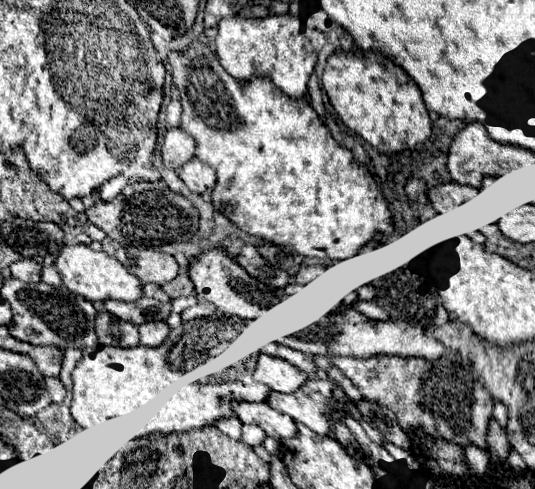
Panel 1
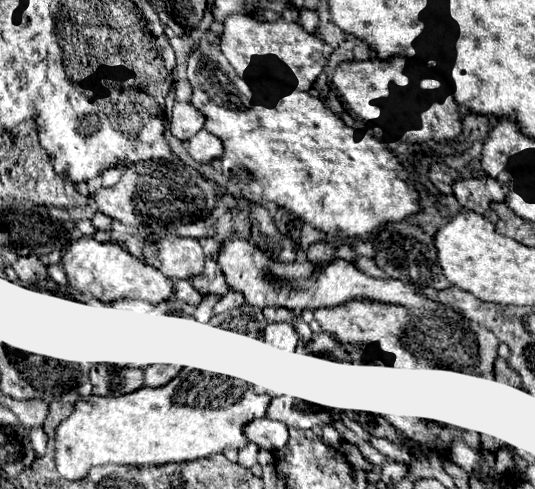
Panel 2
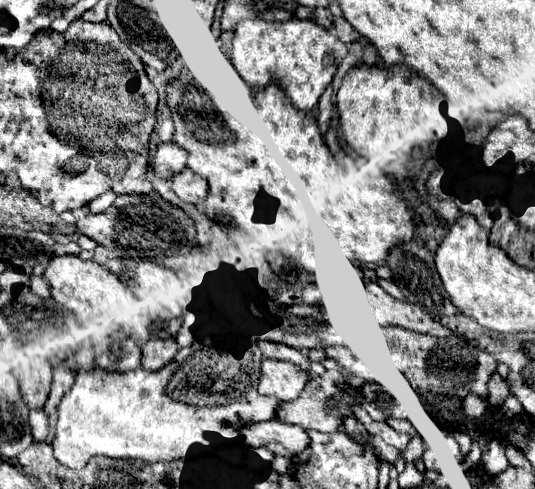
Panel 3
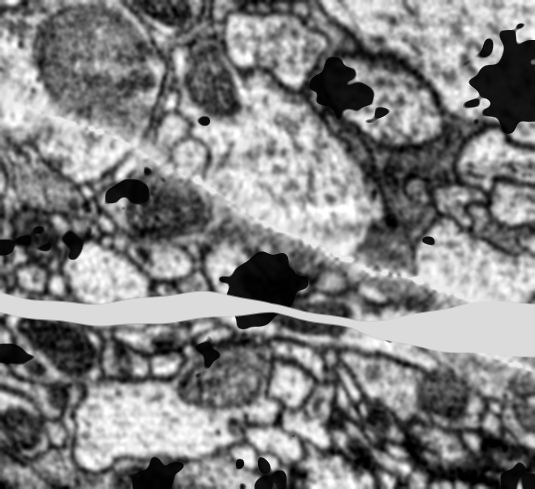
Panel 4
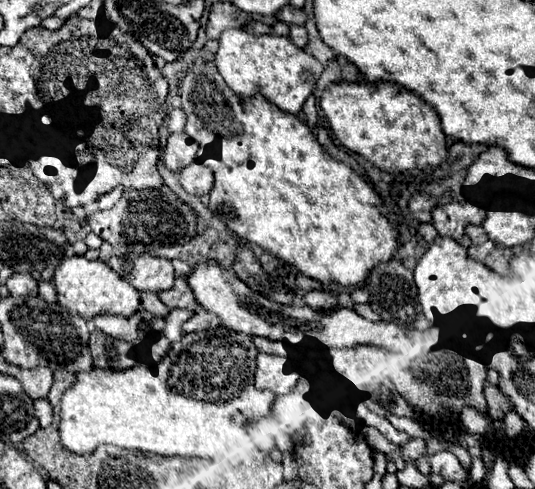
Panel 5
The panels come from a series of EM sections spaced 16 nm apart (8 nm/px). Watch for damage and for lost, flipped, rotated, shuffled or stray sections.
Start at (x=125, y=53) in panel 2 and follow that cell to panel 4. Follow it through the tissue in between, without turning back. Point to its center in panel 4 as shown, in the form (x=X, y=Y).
(x=72, y=76)

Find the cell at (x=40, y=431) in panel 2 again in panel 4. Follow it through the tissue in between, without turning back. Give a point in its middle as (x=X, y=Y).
(x=58, y=432)

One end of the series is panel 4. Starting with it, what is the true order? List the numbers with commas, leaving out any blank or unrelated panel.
4, 1, 3, 5, 2

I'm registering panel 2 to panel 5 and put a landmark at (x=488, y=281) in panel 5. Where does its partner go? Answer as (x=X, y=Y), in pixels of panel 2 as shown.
(x=518, y=252)

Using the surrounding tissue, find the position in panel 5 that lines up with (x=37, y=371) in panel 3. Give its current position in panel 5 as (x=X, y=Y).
(x=37, y=374)

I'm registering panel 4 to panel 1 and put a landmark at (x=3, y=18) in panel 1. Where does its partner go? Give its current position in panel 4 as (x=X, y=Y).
(x=0, y=36)

